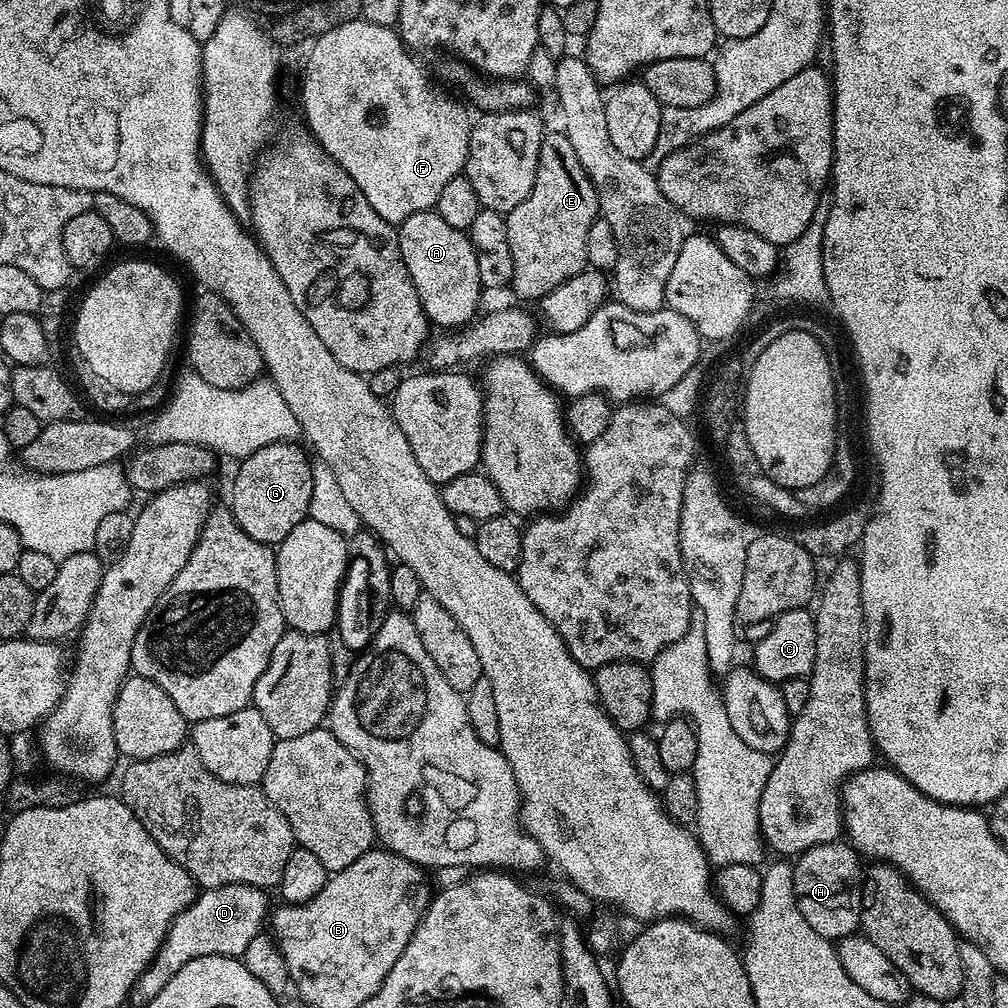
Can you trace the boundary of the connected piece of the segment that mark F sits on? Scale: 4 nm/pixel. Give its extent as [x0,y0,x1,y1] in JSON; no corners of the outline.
[300,18,473,226]

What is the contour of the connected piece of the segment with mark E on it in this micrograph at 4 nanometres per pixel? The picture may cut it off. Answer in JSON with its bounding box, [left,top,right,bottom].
[506,132,599,302]

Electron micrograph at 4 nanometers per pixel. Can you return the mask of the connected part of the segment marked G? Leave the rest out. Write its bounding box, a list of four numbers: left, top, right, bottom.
[230,440,313,546]

